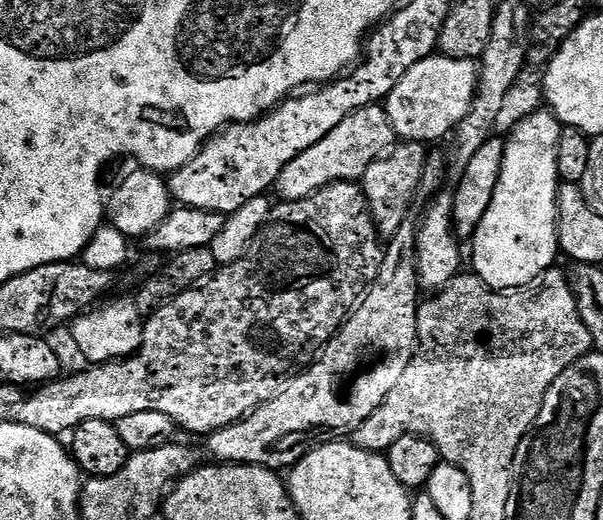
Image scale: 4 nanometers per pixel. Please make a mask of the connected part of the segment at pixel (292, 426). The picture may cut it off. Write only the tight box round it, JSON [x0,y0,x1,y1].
[206,222,421,473]

